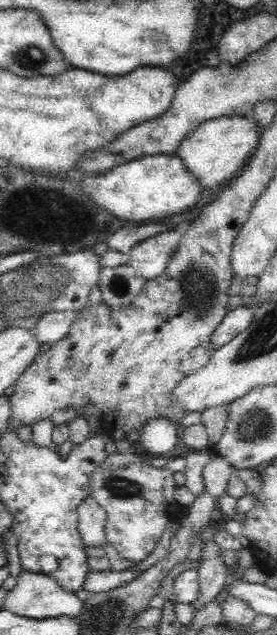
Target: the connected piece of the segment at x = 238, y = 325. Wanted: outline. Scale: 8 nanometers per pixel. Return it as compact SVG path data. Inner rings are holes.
M244 305L227 312L219 327L216 327L213 332L210 339L210 349L217 351L242 331L245 331L250 326L253 315L254 308Z

